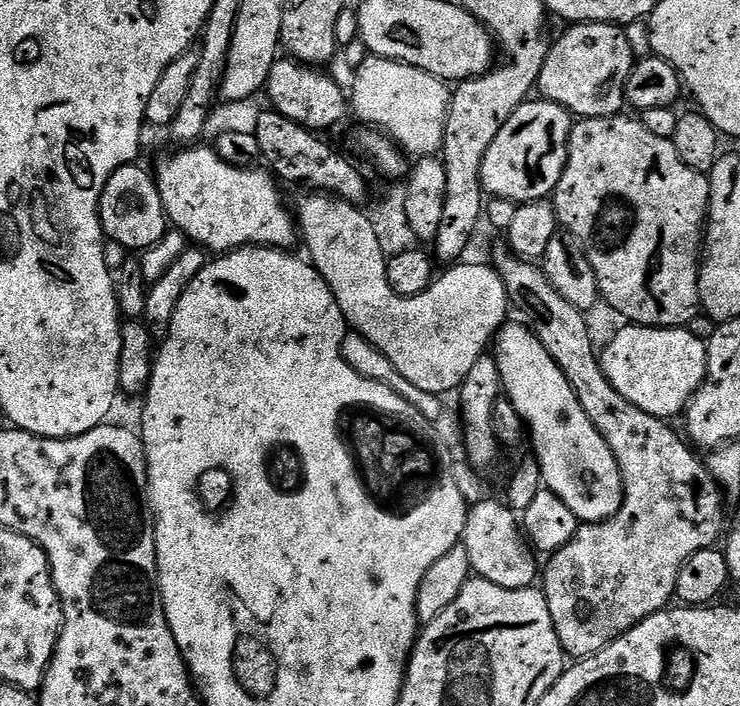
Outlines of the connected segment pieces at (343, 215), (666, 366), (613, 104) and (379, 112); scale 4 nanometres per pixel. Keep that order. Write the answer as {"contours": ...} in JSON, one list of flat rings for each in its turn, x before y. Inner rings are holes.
{"contours":[[[319,190,304,195,308,196,302,197,296,208,294,204,299,239,308,247,306,256,312,267,330,286,349,329,369,340,382,354,386,354,386,358,394,362,394,370,398,370,398,374,402,374,406,382,418,386,418,390,426,390,439,397,443,397,444,392,455,393,460,383,470,374,474,362,478,362,478,358,489,351,496,333,509,319,508,291,495,268,488,262,460,262,449,267,445,276,437,275,422,295,399,296,394,294,394,290,390,290,390,282,386,278,388,261,378,244,369,217,364,212,360,213,361,209,357,205]],[[624,326,620,333,609,342,608,345,603,345,602,351,599,353,600,365,604,371,604,377,611,382,614,390,618,390,618,394,622,394,622,398,626,398,626,402,630,402,634,406,638,406,638,410,646,410,646,414,654,414,659,420,671,421,672,416,676,416,685,411,688,405,691,404,693,396,700,387,703,386,708,378,708,346,703,339,699,340,694,333,688,332,687,327,682,328,646,328,643,326]],[[610,23,573,24,549,47,542,74,537,80,539,93,550,101,563,106,568,112,581,119,612,117,619,115,626,106,626,81,636,63,634,47,629,42,627,31,621,25]],[[369,55,355,69,350,88,350,108,360,119,359,123,371,126,389,136,404,149,409,157,435,157,444,147,444,127,448,118,450,88,437,76,426,74,426,70,403,64,397,60,384,60,381,56]]]}

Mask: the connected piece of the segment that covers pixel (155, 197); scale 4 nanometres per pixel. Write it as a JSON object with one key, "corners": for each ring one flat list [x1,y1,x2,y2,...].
{"corners":[[133,162,114,170,114,174,106,182,100,199,100,221,108,240,113,240,129,250,147,250,159,242,168,231,170,221,164,213,160,191,153,173,139,168]]}

